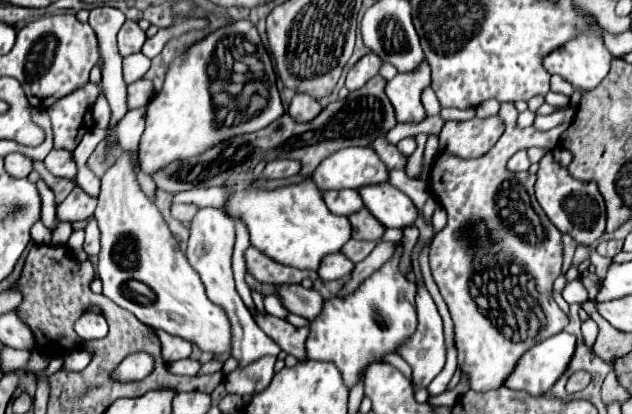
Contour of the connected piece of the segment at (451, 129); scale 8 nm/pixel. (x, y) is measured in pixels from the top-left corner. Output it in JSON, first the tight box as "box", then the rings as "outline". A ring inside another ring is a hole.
{"box":[439,115,504,158],"outline":[[[498,115],[491,118],[471,118],[467,122],[445,122],[439,134],[439,152],[461,158],[485,154],[504,132]]]}

